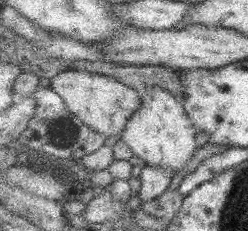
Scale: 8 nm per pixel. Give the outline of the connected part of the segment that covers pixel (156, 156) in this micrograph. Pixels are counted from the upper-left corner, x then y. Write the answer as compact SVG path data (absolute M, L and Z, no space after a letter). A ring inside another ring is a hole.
M153 85L141 93L141 110L128 122L120 138L127 144L131 154L142 160L143 165L160 166L176 174L183 170L191 156L197 152L195 144L196 124L189 118L188 111L178 96Z

